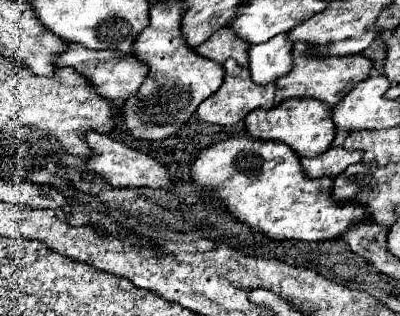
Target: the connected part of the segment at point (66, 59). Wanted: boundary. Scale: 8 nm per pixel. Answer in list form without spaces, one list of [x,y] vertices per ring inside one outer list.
[[[70,44],[68,50],[58,56],[58,66],[76,68],[76,72],[86,76],[94,84],[98,94],[108,100],[128,100],[138,92],[138,88],[148,76],[148,66],[136,60],[134,56],[124,56],[120,52],[110,52],[110,50],[88,50],[82,44]]]

